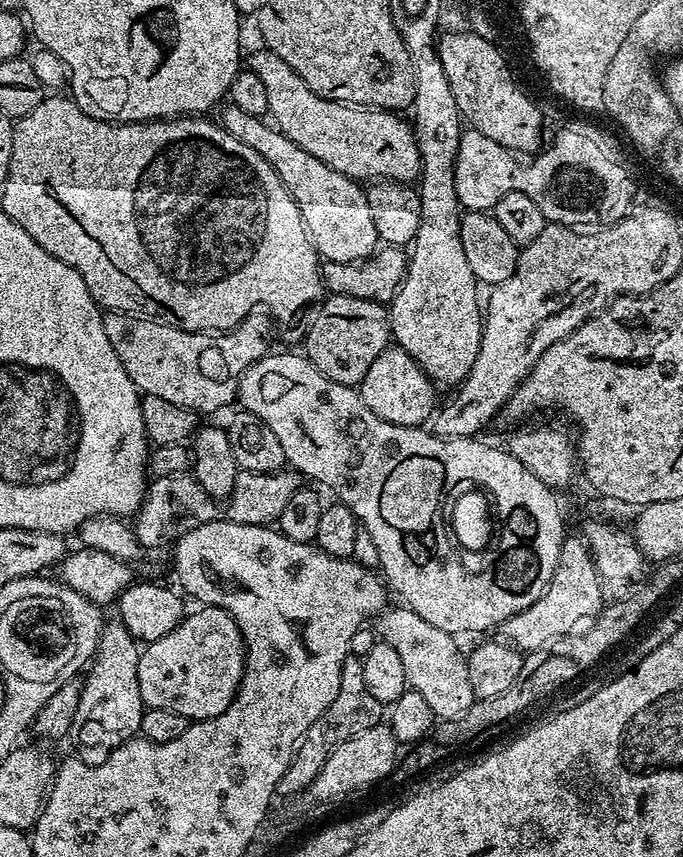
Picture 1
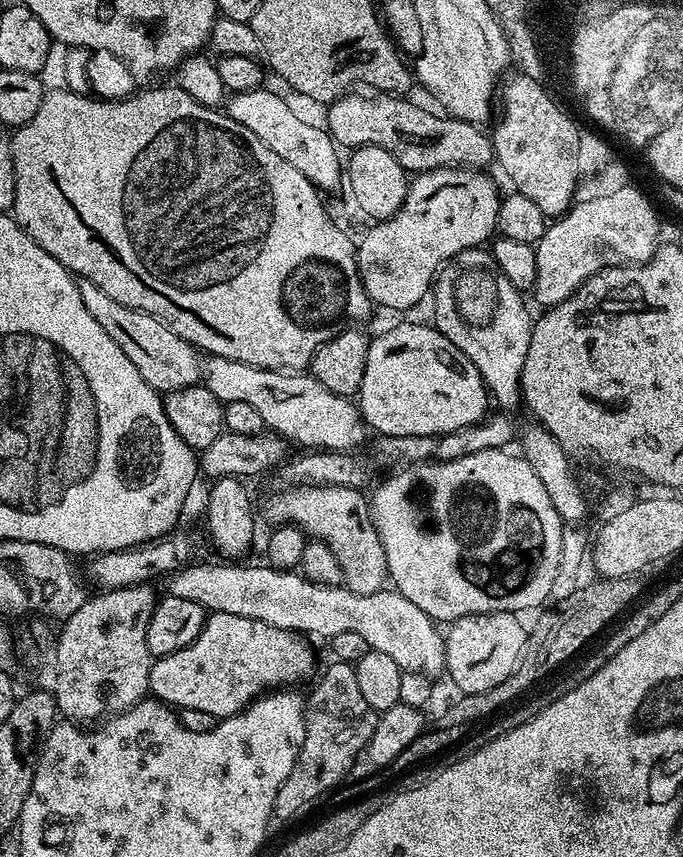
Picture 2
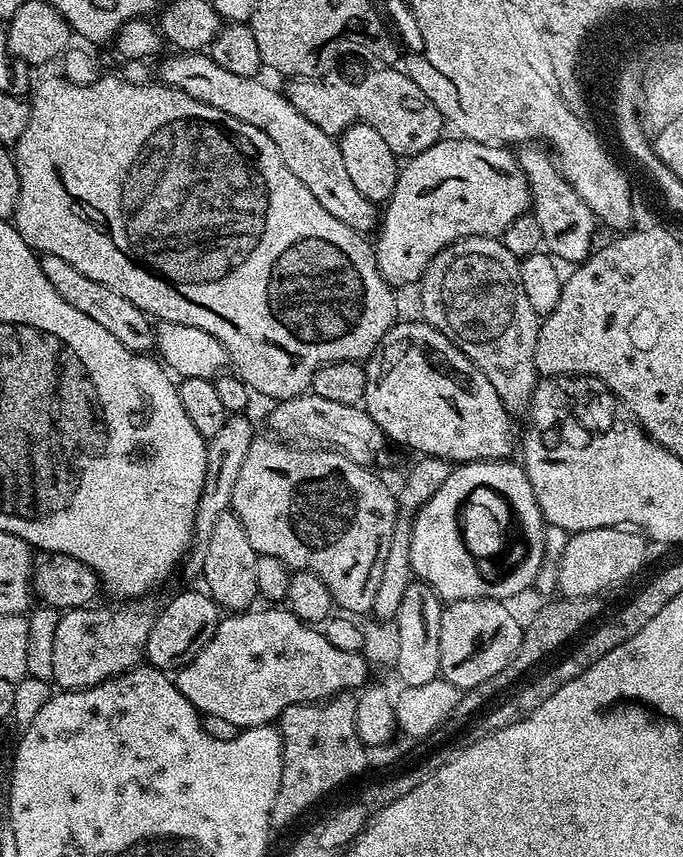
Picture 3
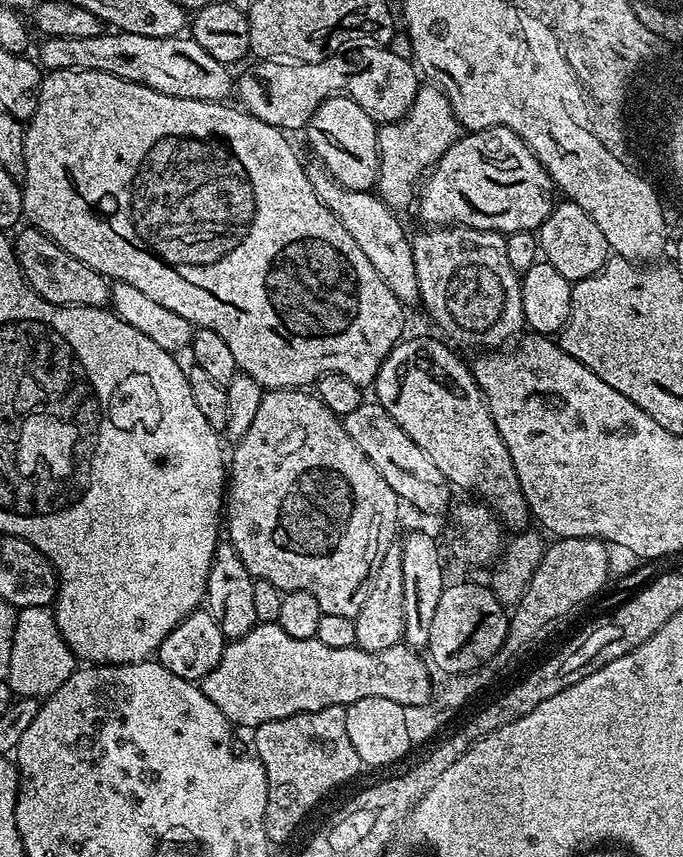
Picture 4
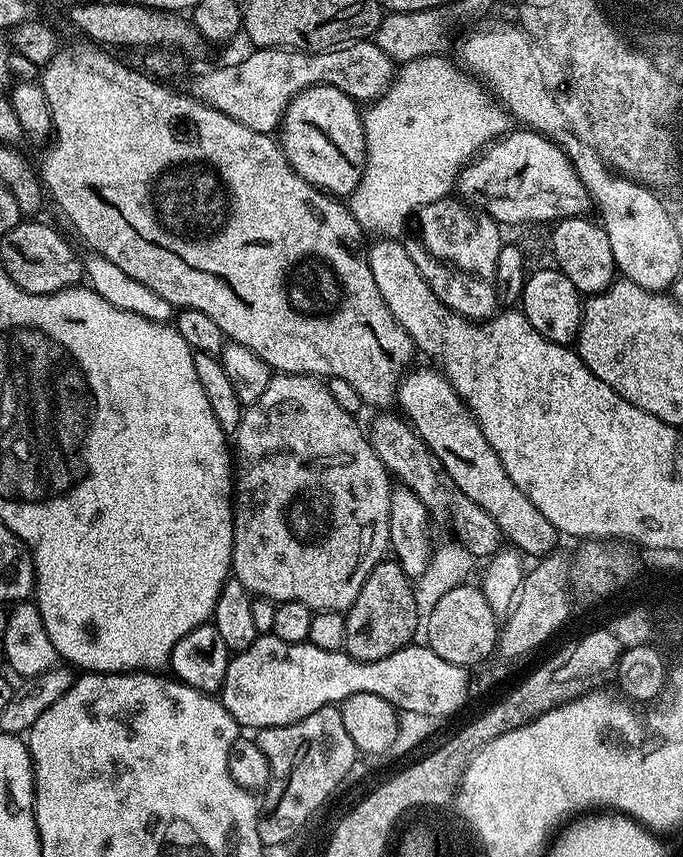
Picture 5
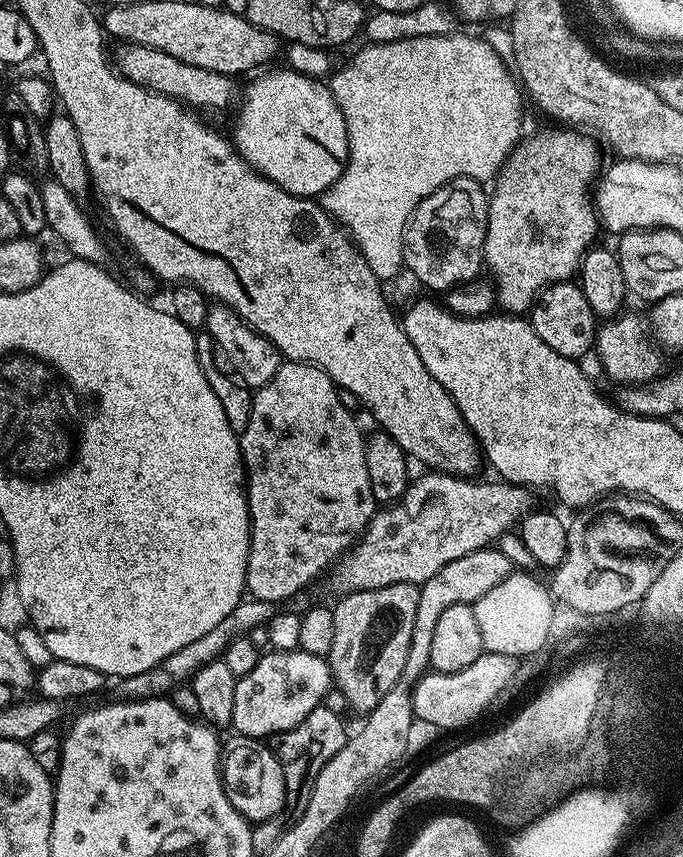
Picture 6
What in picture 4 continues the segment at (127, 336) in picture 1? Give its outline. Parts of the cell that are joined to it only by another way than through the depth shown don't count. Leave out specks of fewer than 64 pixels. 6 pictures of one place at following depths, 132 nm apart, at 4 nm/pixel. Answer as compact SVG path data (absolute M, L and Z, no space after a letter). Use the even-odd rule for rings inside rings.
M25 228L25 232L14 240L16 260L20 264L20 273L24 275L24 280L41 298L51 304L86 308L102 308L109 303L110 284L105 277L88 268L86 262L78 262L78 258L62 250L62 246L54 243L39 228Z

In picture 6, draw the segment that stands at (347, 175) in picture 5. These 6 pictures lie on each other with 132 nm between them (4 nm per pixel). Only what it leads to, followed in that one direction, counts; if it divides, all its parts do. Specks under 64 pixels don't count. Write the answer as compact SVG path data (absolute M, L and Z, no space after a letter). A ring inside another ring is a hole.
M291 70L267 72L260 74L265 76L258 77L245 90L240 113L232 124L230 144L252 172L278 185L283 192L305 198L319 197L340 177L348 163L348 131L342 110L332 96L331 87L323 79Z

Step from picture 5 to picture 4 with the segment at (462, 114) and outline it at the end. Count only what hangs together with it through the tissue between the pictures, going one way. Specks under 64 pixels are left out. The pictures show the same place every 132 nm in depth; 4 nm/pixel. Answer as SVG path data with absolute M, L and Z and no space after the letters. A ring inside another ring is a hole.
M435 86L417 87L416 97L408 114L395 124L383 125L376 137L380 147L380 175L378 177L380 199L393 210L401 210L400 208L406 207L411 200L413 203L422 177L436 167L461 132L462 125L457 120L448 97Z

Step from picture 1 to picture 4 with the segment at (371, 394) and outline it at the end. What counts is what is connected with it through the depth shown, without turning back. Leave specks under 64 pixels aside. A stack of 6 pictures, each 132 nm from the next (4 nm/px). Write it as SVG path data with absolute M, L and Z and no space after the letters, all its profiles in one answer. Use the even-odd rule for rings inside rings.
M401 339L400 343L392 347L391 354L378 370L374 385L375 403L380 404L385 413L429 456L449 484L473 492L476 495L473 497L479 498L495 512L497 520L505 529L527 529L530 524L528 503L520 489L510 450L506 450L506 442L498 434L498 426L494 426L488 402L472 376L471 367L467 363L463 364L440 340L408 339Z

